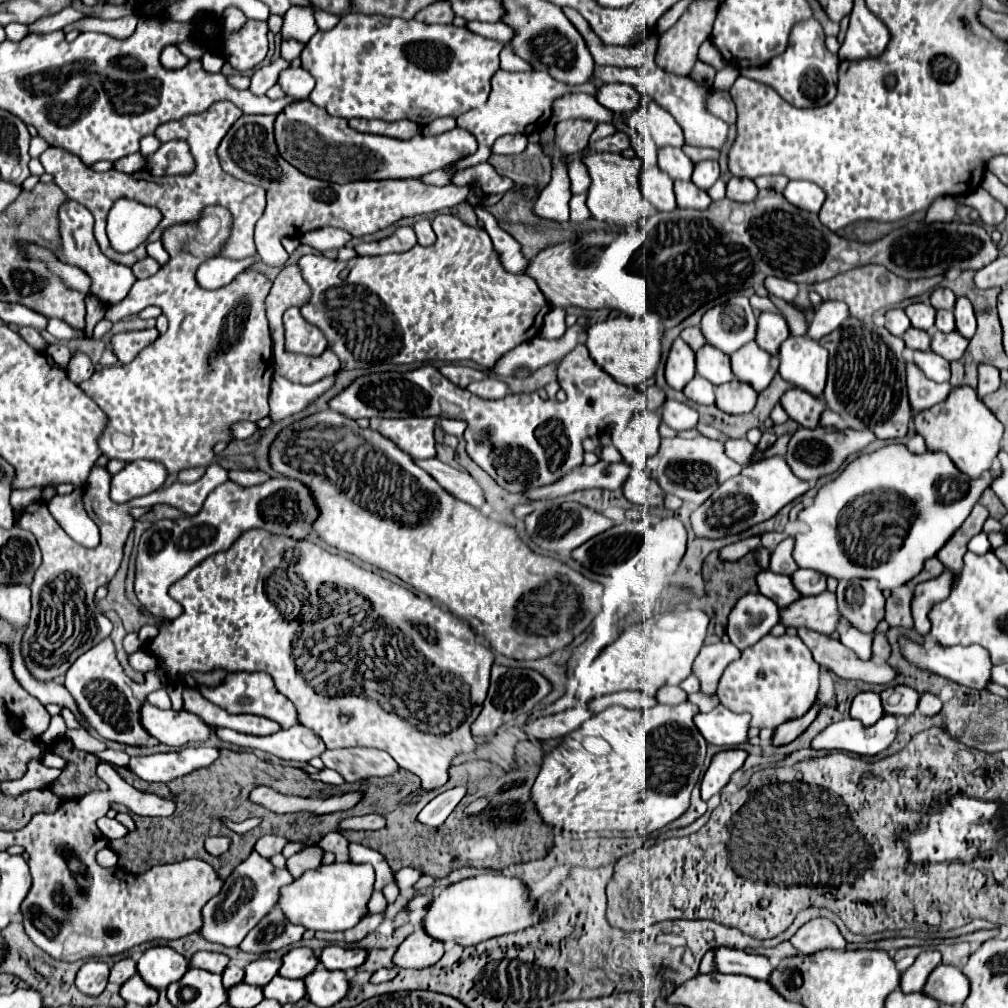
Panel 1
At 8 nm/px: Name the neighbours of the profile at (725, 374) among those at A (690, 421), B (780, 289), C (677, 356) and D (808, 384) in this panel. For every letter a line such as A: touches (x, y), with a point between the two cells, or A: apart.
A: apart
B: apart
C: touches (695, 364)
D: apart

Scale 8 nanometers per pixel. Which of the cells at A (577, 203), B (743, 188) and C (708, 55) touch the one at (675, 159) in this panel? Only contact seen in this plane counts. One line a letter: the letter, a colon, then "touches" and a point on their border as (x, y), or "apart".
A: apart
B: apart
C: apart

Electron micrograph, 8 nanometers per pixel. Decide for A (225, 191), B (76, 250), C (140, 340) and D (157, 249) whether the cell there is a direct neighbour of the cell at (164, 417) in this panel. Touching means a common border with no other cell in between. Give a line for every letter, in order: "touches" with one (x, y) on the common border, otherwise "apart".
A: touches (230, 225)
B: touches (124, 297)
C: touches (139, 352)
D: touches (167, 252)

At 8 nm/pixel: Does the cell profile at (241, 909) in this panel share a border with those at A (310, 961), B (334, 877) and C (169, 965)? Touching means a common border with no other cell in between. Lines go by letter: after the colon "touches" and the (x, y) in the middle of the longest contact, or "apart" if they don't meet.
A: apart
B: touches (279, 890)
C: apart

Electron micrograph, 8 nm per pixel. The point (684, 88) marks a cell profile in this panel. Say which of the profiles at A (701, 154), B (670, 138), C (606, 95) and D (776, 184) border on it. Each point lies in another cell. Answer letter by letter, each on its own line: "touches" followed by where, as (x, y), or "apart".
A: touches (703, 146)
B: touches (673, 119)
C: touches (613, 83)
D: apart

